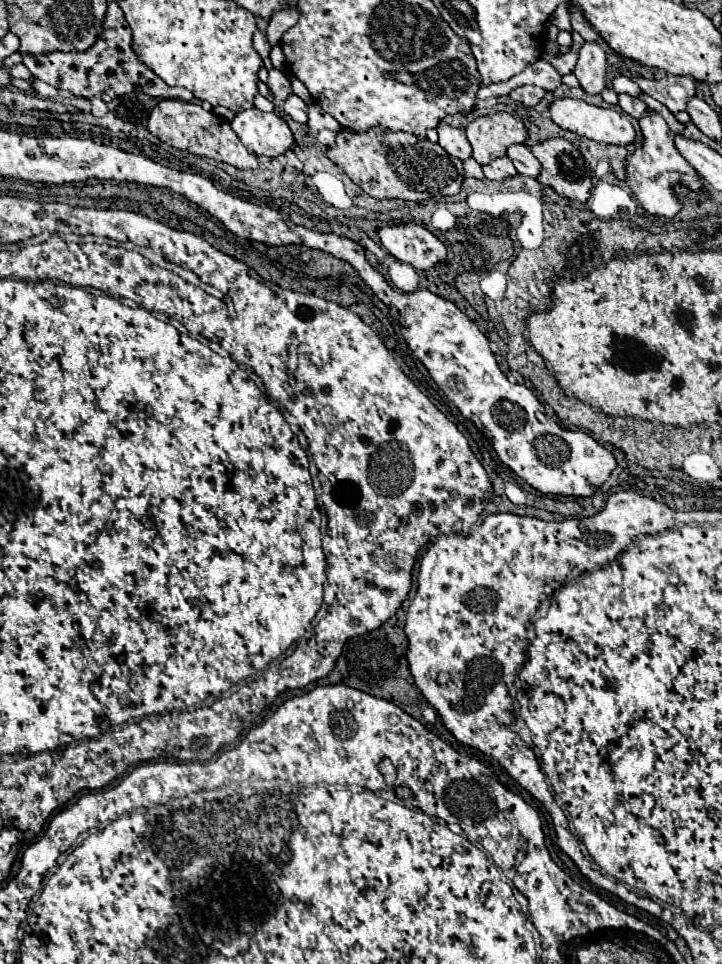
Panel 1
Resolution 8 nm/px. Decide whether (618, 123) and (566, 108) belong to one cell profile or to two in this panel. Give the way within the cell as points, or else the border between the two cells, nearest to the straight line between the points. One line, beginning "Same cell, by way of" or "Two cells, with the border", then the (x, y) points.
Same cell, by way of (614, 116)

